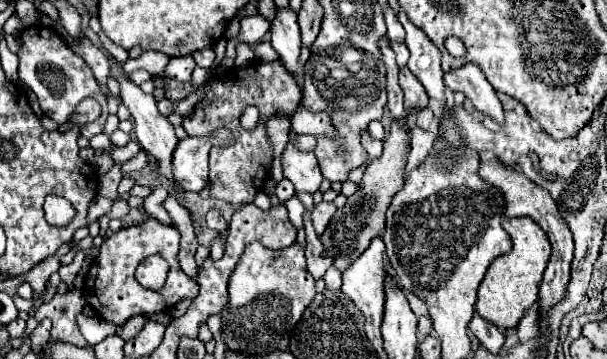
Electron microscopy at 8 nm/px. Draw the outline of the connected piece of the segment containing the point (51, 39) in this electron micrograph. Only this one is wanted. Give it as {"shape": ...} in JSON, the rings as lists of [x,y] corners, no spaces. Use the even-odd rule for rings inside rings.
{"shape":[[[29,26],[21,34],[21,48],[17,52],[19,56],[19,78],[37,94],[41,102],[41,110],[45,116],[55,120],[57,124],[65,124],[73,108],[87,96],[95,98],[101,104],[101,116],[99,120],[87,124],[87,140],[103,132],[105,120],[107,120],[107,100],[99,92],[97,82],[93,78],[91,68],[83,58],[79,58],[65,42],[63,38],[49,26]]]}

